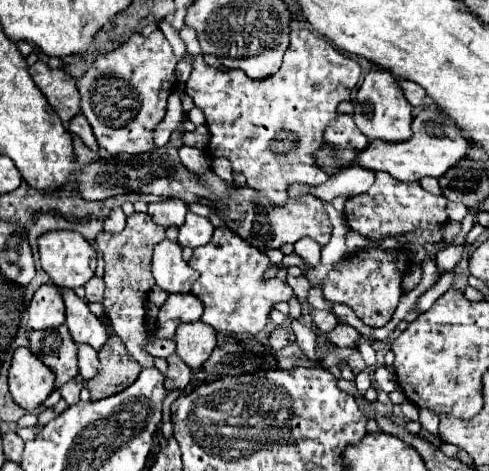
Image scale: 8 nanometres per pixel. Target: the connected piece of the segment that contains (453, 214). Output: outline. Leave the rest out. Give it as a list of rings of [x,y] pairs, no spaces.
[[[448,202],[446,210],[448,210],[450,220],[458,220],[458,222],[462,222],[462,218],[464,218],[466,212],[468,212],[468,208],[466,208],[464,204],[460,204],[460,202]]]

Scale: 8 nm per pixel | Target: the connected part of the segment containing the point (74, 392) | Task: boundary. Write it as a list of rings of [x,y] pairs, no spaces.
[[[72,380],[70,382],[66,382],[64,386],[60,386],[60,394],[62,394],[62,398],[68,402],[68,404],[76,404],[80,398],[78,398],[78,394],[80,394],[80,384],[74,384]]]

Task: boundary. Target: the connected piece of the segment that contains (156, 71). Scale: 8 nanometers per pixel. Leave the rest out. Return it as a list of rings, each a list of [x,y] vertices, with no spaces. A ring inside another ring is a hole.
[[[154,30],[148,38],[134,34],[118,50],[100,54],[94,66],[76,80],[82,96],[80,112],[90,122],[102,150],[112,156],[134,156],[156,148],[152,130],[158,122],[162,122],[166,114],[166,100],[176,86],[176,62],[178,58],[166,36],[160,30]]]

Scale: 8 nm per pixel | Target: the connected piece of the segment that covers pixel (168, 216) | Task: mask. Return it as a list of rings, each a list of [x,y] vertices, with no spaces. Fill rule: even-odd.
[[[174,198],[160,200],[156,204],[148,204],[150,218],[164,228],[182,226],[186,212],[188,212],[188,206],[182,200],[174,200]]]

